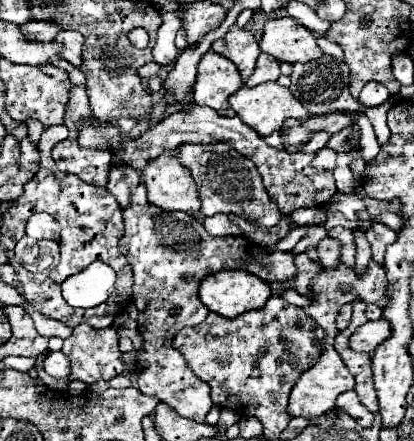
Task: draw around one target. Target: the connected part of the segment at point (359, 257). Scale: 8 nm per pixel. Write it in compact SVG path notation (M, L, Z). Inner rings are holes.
M356 230L354 232L354 240L356 240L356 266L354 266L354 272L356 274L364 274L366 272L366 264L372 260L370 258L370 244L364 236L362 230Z

